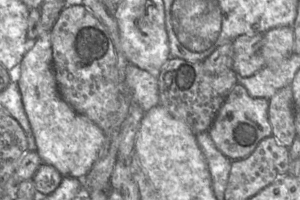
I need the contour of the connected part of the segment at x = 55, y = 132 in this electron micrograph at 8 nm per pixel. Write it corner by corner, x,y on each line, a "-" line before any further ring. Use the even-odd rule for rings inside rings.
50,32
41,34
36,41
28,40
28,51
20,64
18,86
42,163
55,167
63,177
83,179
103,149
105,134
86,116
74,111
59,95

